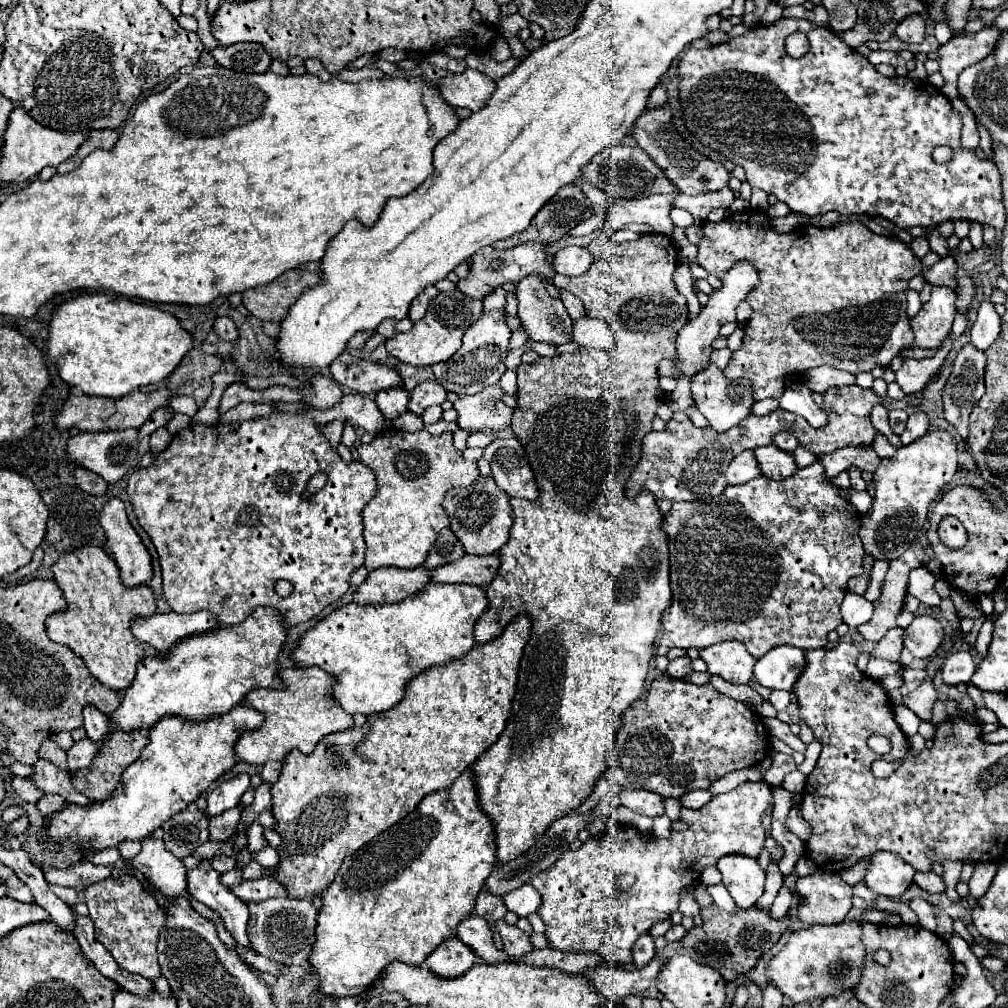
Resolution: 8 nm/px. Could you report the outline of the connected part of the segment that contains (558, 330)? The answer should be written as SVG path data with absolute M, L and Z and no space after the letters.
M525 277L519 281L517 285L517 299L519 299L519 319L523 323L523 327L527 329L527 335L533 341L541 341L541 343L553 343L553 345L563 345L571 341L571 331L573 331L573 321L567 313L567 309L563 307L561 299L553 299L549 297L549 293L545 291L545 281L541 277Z

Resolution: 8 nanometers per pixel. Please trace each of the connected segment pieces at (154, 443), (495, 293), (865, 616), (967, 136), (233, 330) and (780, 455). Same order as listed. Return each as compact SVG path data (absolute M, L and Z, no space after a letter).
M161 427L161 429L157 429L153 435L151 435L151 441L149 441L149 445L151 445L151 453L157 457L167 445L169 445L169 441L171 441L171 435Z
M497 287L491 293L487 293L487 297L483 297L483 305L485 305L485 311L505 309L505 289Z
M855 593L845 595L841 603L841 617L845 625L849 625L851 629L857 629L859 625L867 623L871 615L873 615L873 605L865 597L855 595Z
M953 99L951 103L957 105L957 111L961 113L961 119L963 119L961 145L963 145L965 149L975 151L975 149L979 147L979 133L977 133L977 125L975 125L975 121L973 121L973 113L971 113L971 109L969 109L961 99Z
M219 317L217 321L215 321L215 333L221 337L221 339L225 339L225 341L235 341L237 337L239 337L239 331L237 331L237 327L235 327L235 323L229 319L229 317Z
M767 445L767 447L757 447L755 449L755 457L759 461L761 473L765 477L771 477L775 481L783 481L785 477L791 477L799 467L793 459L791 453L775 447L775 445Z

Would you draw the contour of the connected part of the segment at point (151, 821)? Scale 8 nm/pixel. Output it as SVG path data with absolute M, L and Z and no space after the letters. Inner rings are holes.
M237 705L223 717L207 717L207 721L189 721L179 715L167 715L163 721L157 721L149 731L149 745L141 751L139 759L129 765L123 773L121 787L115 791L115 795L103 803L91 803L91 805L65 805L63 811L53 813L49 819L49 825L43 829L47 837L53 841L71 841L81 847L87 847L95 853L87 857L87 861L95 865L113 865L121 859L121 853L117 845L121 841L141 841L143 837L149 837L157 827L161 827L165 821L169 821L175 813L183 811L189 803L193 803L213 781L217 781L221 775L229 773L235 759L235 743L245 731L255 731L265 723L265 715L251 705Z

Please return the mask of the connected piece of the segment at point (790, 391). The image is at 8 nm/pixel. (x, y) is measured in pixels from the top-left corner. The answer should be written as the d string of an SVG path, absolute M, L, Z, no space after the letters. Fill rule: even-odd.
M793 383L785 389L779 399L779 409L805 417L813 429L823 429L827 425L827 415L813 403L811 391L803 383Z

